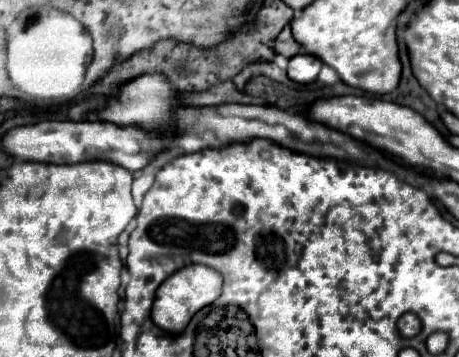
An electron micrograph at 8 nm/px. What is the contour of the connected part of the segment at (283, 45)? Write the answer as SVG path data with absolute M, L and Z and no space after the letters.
M287 24L287 26L283 28L283 32L277 36L275 48L277 48L277 52L279 52L281 56L285 56L285 58L291 58L291 56L295 56L295 54L301 52L301 44L297 44L297 40L293 38L289 24Z

